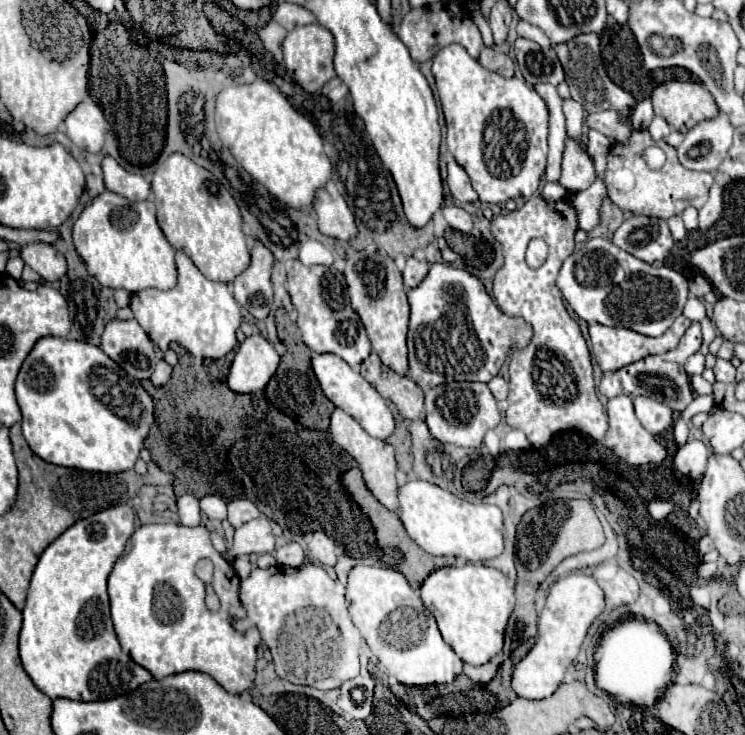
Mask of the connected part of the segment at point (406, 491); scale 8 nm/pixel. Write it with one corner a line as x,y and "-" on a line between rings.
408,482
400,488
398,516
408,536
432,556
454,556
468,562
486,562
502,554
502,510
490,504
470,504
430,482

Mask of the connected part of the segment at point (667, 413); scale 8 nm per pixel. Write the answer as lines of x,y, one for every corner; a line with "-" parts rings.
644,396
634,398
634,410
642,426
654,436
668,430
674,422
674,412
666,408
666,404
658,404
656,400
650,400

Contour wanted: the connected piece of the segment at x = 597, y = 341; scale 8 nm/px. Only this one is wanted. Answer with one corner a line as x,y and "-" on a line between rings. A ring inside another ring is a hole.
678,316
674,320
674,324
662,336
650,338
650,336
642,336
638,332
630,332
628,328
606,328
602,324
590,324
590,342
592,342
592,350
594,350
594,356
596,356
602,372
614,372
614,370
620,370
646,356
666,354
666,352
674,350
688,326
690,326
690,320
686,316

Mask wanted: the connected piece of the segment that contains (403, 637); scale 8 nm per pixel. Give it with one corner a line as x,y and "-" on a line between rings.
356,566
348,574
346,600
350,602
350,618
368,642
374,656
380,660
388,676
394,676
404,686
430,686
430,684
450,684
462,672
462,660
454,650
442,640
442,634
436,626
434,616
424,608
420,596
410,588
404,574
392,568
378,566

